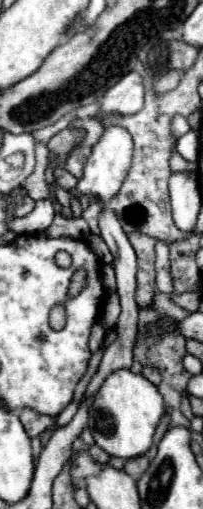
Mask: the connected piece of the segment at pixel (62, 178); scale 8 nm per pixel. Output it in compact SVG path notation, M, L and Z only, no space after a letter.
M57 167L55 169L55 181L57 181L59 187L63 187L67 191L73 191L75 183L77 183L77 177L73 177L71 173L67 173L63 167Z

